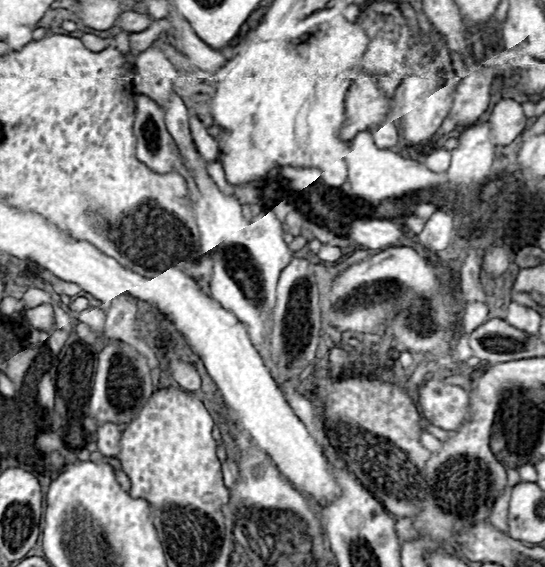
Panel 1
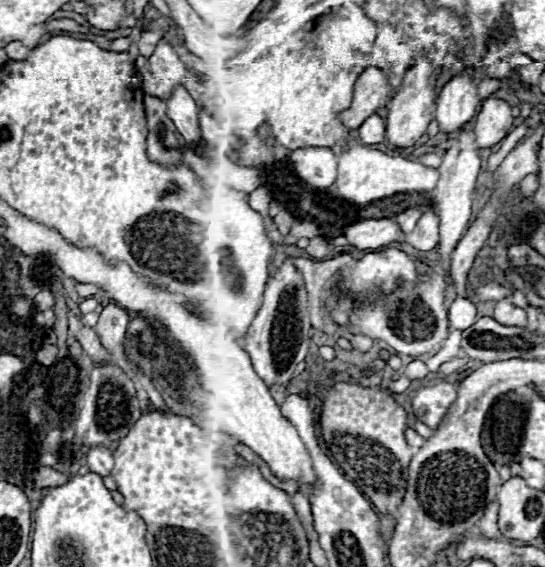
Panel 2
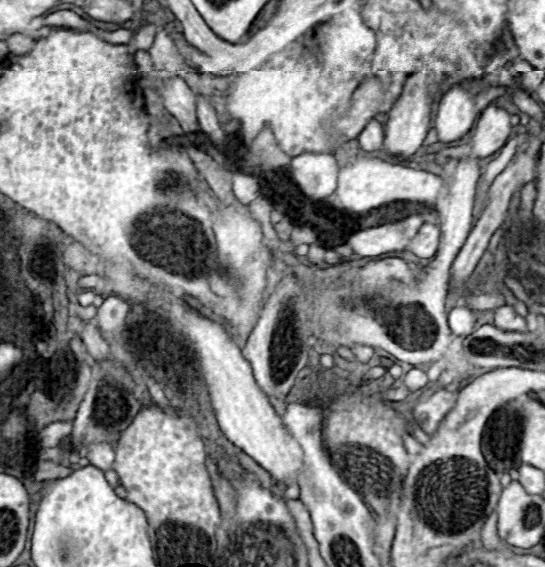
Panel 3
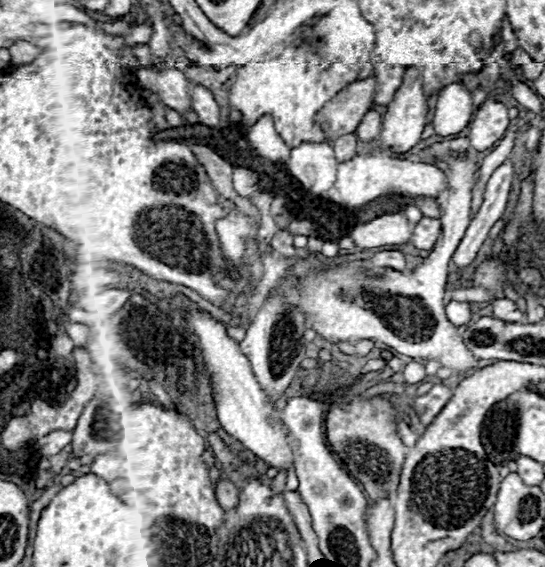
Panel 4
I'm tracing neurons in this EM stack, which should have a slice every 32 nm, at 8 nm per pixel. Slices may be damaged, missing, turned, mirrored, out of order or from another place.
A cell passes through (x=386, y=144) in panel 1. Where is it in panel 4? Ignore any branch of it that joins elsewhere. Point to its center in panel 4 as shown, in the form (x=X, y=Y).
(x=370, y=127)

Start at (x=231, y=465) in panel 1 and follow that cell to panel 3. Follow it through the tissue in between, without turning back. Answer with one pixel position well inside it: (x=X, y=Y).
(x=225, y=494)

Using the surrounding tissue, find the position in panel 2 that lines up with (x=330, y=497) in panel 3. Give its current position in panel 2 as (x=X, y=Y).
(x=330, y=489)

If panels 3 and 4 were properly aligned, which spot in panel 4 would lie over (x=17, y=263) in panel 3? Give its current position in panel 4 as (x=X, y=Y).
(x=18, y=271)

